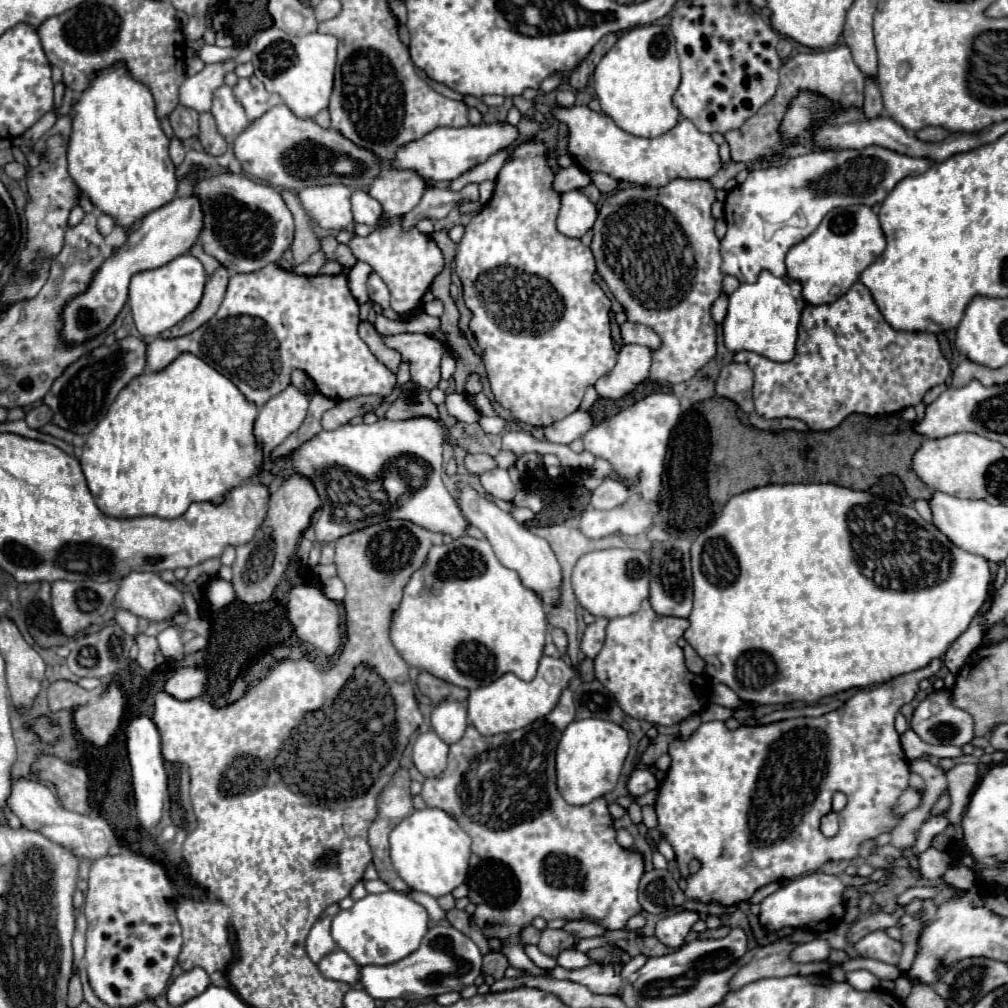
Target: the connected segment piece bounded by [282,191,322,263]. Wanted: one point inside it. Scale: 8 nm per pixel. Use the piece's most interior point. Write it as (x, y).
(306, 241)

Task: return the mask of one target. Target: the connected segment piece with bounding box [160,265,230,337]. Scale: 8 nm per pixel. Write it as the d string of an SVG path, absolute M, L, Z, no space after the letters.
M218 267L218 271L214 271L204 287L204 297L198 305L196 311L192 311L190 315L186 315L186 319L182 319L180 323L176 323L172 329L166 329L160 337L180 337L180 335L188 335L194 329L198 329L202 323L206 323L208 319L214 317L214 313L218 311L222 297L226 293L226 285L230 279L230 271L226 267Z

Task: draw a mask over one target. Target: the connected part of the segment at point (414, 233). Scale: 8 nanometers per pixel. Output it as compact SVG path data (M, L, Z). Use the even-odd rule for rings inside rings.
M388 167L384 171L386 173L370 187L370 195L378 199L382 205L380 223L376 231L372 231L366 237L354 235L348 247L358 261L368 263L372 271L376 271L384 279L384 283L390 289L392 309L398 311L400 315L408 315L410 311L416 311L422 305L422 297L430 289L438 271L442 271L444 267L444 257L438 245L428 235L420 233L416 227L412 229L402 227L402 217L418 205L426 189L426 181L412 171L390 171Z

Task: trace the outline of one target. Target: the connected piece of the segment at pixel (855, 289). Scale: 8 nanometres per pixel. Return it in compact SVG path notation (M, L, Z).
M856 281L856 283L850 287L850 291L844 293L844 295L842 295L840 299L836 299L834 303L818 305L818 307L814 307L814 305L804 307L804 311L802 311L802 321L800 321L800 325L798 325L796 357L794 357L792 361L788 361L788 363L776 363L776 361L770 361L770 359L758 355L758 353L750 353L750 351L740 351L740 353L736 353L736 355L734 355L734 361L736 361L736 363L746 363L746 365L754 371L754 409L756 409L756 413L758 413L760 417L764 417L764 419L778 419L778 417L800 419L800 421L804 421L804 423L806 423L810 429L814 429L814 431L830 431L830 429L834 429L836 425L840 425L840 423L842 423L848 415L852 415L852 413L866 413L866 415L890 415L890 413L898 413L898 411L902 411L902 409L906 409L906 407L910 407L910 405L920 403L922 397L924 397L934 385L944 383L944 381L948 379L948 375L950 375L950 365L948 365L948 361L946 361L946 359L942 357L942 353L940 353L936 335L932 335L932 333L906 333L906 331L896 331L896 329L892 329L892 327L884 321L884 317L882 317L882 313L878 311L876 303L872 301L870 291L868 291L860 281Z

